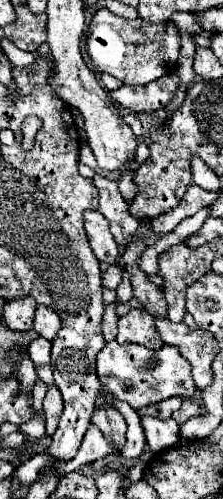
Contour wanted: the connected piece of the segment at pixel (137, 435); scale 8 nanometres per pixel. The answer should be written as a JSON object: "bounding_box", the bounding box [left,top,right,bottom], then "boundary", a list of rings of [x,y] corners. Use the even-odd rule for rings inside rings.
{"bounding_box":[95,392,147,458],"boundary":[[[100,392],[96,398],[95,410],[98,410],[102,405],[108,404],[113,404],[127,422],[127,444],[125,444],[125,450],[121,450],[121,454],[125,458],[139,458],[143,454],[145,446],[147,446],[139,414],[129,404],[125,404],[125,402],[116,398],[109,398],[105,392]]]}

